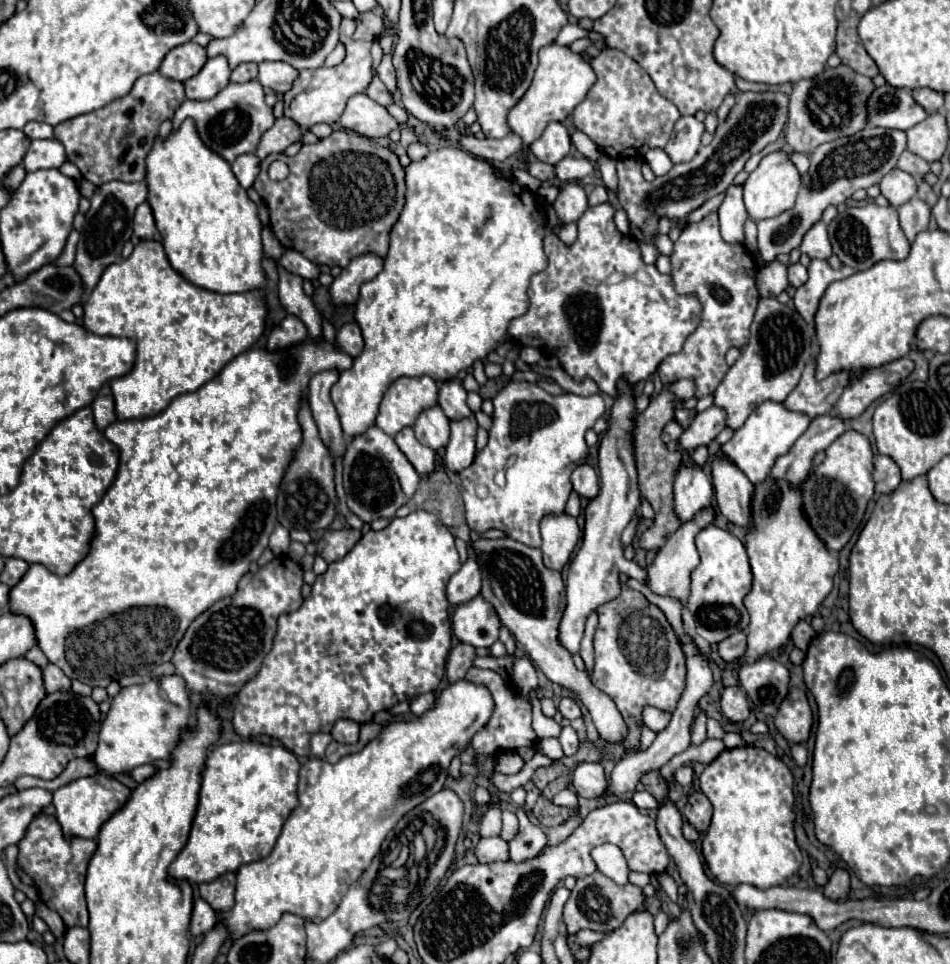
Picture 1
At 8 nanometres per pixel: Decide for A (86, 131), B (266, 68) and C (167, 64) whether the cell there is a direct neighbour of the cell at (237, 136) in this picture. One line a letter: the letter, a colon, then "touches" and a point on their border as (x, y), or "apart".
A: touches (177, 108)
B: touches (260, 83)
C: apart

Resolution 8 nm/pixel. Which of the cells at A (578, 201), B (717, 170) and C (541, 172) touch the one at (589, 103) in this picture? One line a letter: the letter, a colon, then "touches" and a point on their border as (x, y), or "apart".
A: apart
B: touches (630, 157)
C: apart

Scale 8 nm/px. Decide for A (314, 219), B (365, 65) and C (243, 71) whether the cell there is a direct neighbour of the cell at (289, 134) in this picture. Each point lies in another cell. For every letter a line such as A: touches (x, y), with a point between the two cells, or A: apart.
A: touches (271, 153)
B: touches (295, 122)
C: apart

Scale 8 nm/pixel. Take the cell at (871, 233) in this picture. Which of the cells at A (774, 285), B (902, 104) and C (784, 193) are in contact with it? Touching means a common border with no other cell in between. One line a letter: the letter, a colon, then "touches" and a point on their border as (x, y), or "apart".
A: apart
B: apart
C: apart

